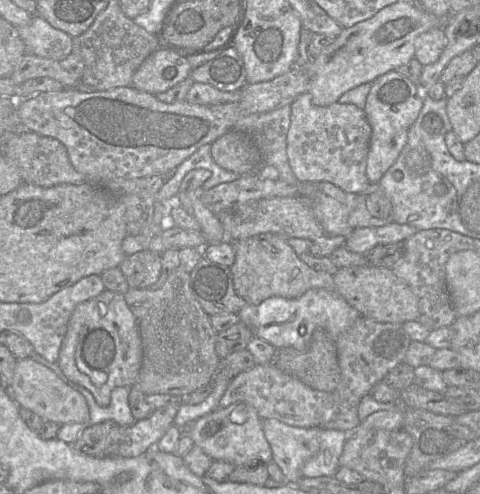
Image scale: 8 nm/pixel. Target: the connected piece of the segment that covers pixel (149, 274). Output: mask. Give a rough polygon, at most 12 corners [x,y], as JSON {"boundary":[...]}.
{"boundary":[[142,250],[119,266],[129,288],[148,289],[161,274],[161,254]]}

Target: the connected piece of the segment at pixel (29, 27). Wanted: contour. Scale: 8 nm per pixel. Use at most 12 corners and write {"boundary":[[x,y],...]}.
{"boundary":[[38,14],[16,28],[25,54],[62,61],[73,38]]}

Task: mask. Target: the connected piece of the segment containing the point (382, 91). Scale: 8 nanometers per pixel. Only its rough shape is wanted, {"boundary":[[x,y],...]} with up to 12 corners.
{"boundary":[[396,70],[372,82],[366,166],[379,183],[407,143],[422,89]]}

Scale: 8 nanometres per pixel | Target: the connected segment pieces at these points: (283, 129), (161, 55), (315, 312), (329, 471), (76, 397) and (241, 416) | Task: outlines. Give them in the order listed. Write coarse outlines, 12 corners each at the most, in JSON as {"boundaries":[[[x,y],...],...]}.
{"boundaries":[[[291,105],[241,118],[234,129],[253,138],[262,164],[296,179],[288,161]],[[157,48],[130,86],[156,95],[190,77],[188,58]],[[336,291],[270,297],[237,314],[276,349],[336,340],[361,316]],[[322,428],[302,477],[334,476],[348,435]],[[30,357],[9,393],[44,422],[90,425],[84,396]],[[243,402],[200,417],[189,430],[212,460],[267,464],[262,419]]]}

